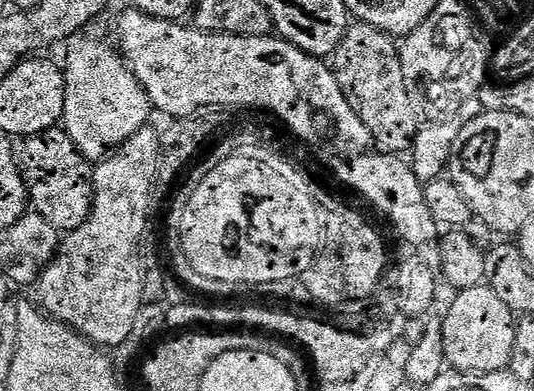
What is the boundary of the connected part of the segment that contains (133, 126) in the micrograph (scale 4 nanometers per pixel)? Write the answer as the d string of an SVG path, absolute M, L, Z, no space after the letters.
M77 34L66 45L65 106L61 124L82 156L89 162L98 162L148 125L153 105L116 49L87 35Z

